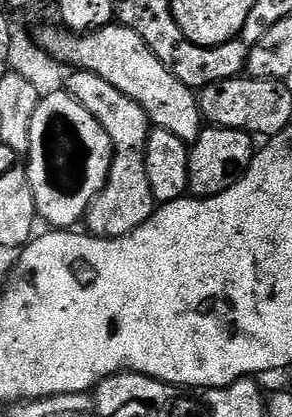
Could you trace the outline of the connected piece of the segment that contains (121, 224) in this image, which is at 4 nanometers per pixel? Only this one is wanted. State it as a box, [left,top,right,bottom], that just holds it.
[67,70,155,239]

